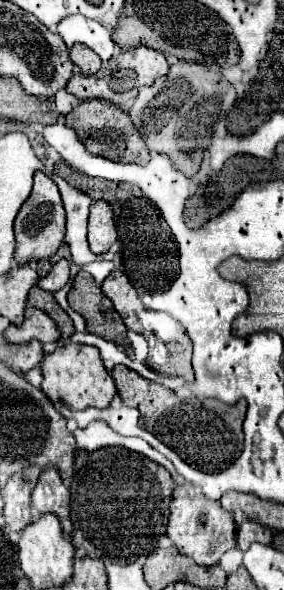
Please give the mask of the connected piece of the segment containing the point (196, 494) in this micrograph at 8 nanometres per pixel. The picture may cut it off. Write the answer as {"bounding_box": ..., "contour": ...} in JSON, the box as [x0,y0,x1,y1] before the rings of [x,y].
{"bounding_box":[166,482,236,566],"contour":[[[190,482],[176,486],[172,492],[170,520],[166,536],[174,542],[182,556],[190,556],[200,566],[216,566],[220,556],[236,546],[236,522],[234,516],[214,500],[208,500],[202,490]]]}

